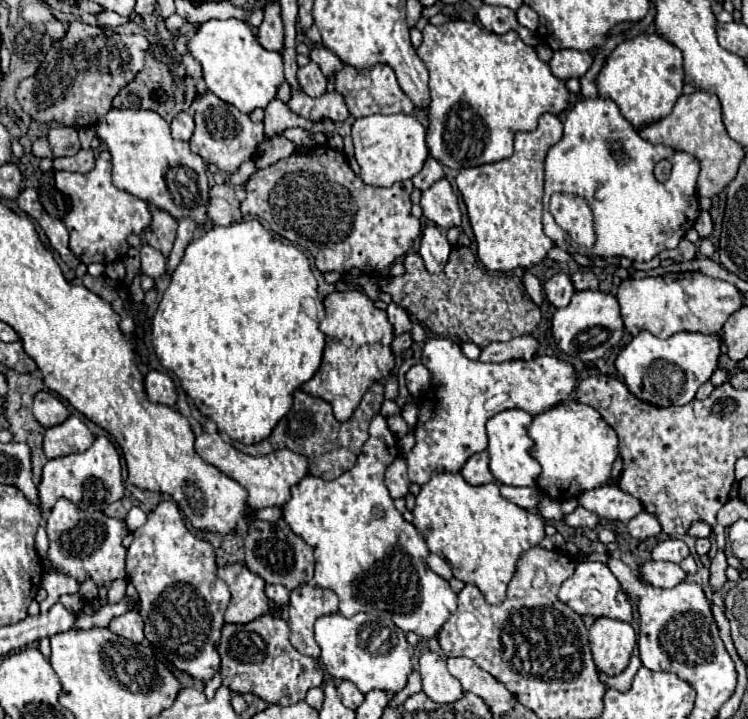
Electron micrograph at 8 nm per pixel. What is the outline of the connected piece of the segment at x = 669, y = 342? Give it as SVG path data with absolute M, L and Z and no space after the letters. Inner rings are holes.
M641 331L619 353L619 357L615 359L615 367L637 399L659 407L671 407L687 405L695 399L697 389L705 381L709 381L713 371L719 367L719 355L721 339L717 335L681 331L671 335L669 339L659 339L649 331ZM679 361L683 361L683 369Z

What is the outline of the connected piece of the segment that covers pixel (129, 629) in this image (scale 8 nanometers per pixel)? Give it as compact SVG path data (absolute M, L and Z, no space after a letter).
M133 609L121 617L115 617L111 619L109 623L109 629L133 643L141 643L143 641L143 619L141 615Z

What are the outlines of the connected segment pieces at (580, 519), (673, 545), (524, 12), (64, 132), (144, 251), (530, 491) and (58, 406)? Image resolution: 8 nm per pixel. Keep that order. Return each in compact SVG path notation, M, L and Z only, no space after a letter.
M579 505L571 515L565 517L565 523L571 525L571 527L583 527L583 529L589 527L589 529L595 529L597 523L599 523L599 517Z
M681 539L659 541L651 551L651 557L655 561L671 561L671 563L681 563L687 555L689 555L689 547Z
M521 5L517 9L517 21L519 21L521 27L527 27L531 31L535 31L537 25L539 25L539 17L537 17L537 13L533 9L529 9L529 5Z
M53 127L47 135L51 151L55 157L69 157L81 151L77 129L73 127Z
M151 245L141 247L141 271L155 281L165 275L165 257Z
M501 485L501 495L507 501L513 501L515 505L519 505L527 511L531 511L531 509L537 511L539 501L541 501L541 493L535 487L507 487L507 485Z
M39 391L35 395L33 415L37 417L37 421L43 427L53 427L53 425L63 423L69 417L69 411L67 411L67 407L57 397L53 397L47 391Z

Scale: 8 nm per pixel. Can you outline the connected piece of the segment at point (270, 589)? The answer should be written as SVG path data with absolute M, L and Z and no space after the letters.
M267 585L265 593L277 607L285 607L289 603L289 589L285 589L283 585Z

